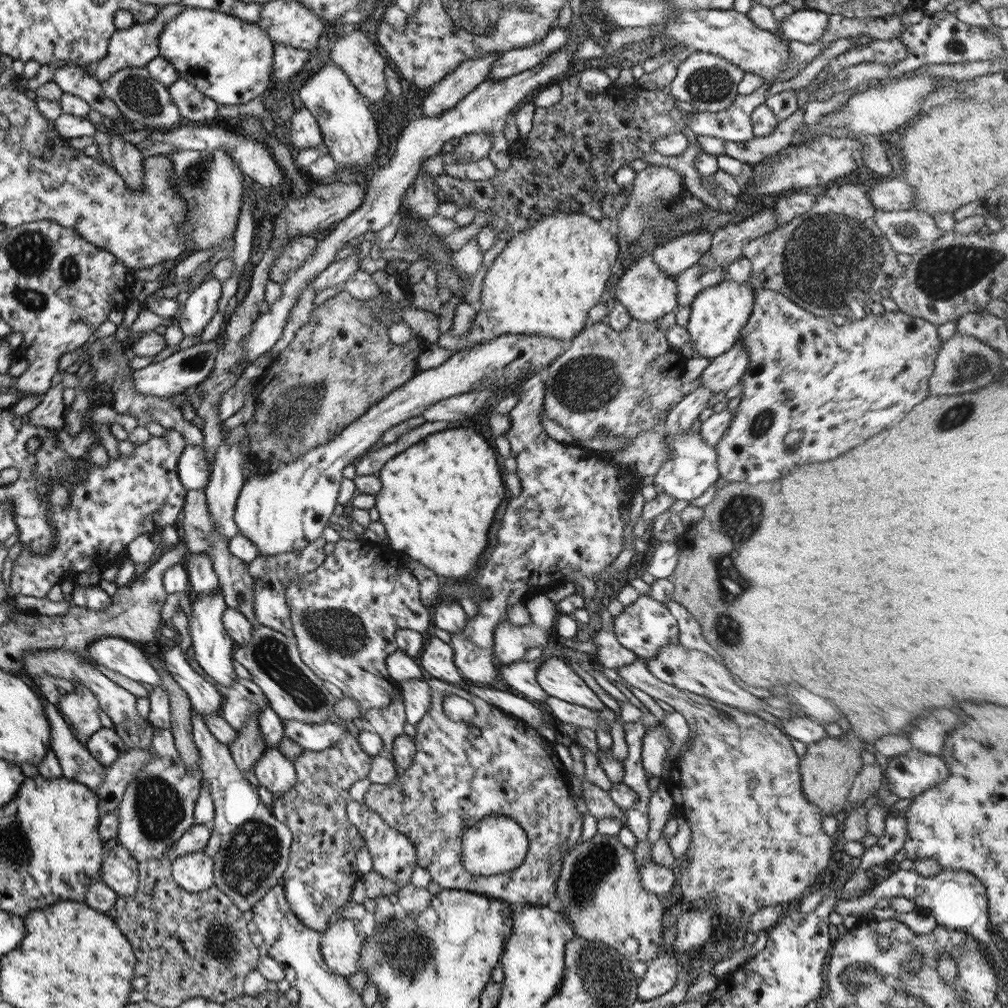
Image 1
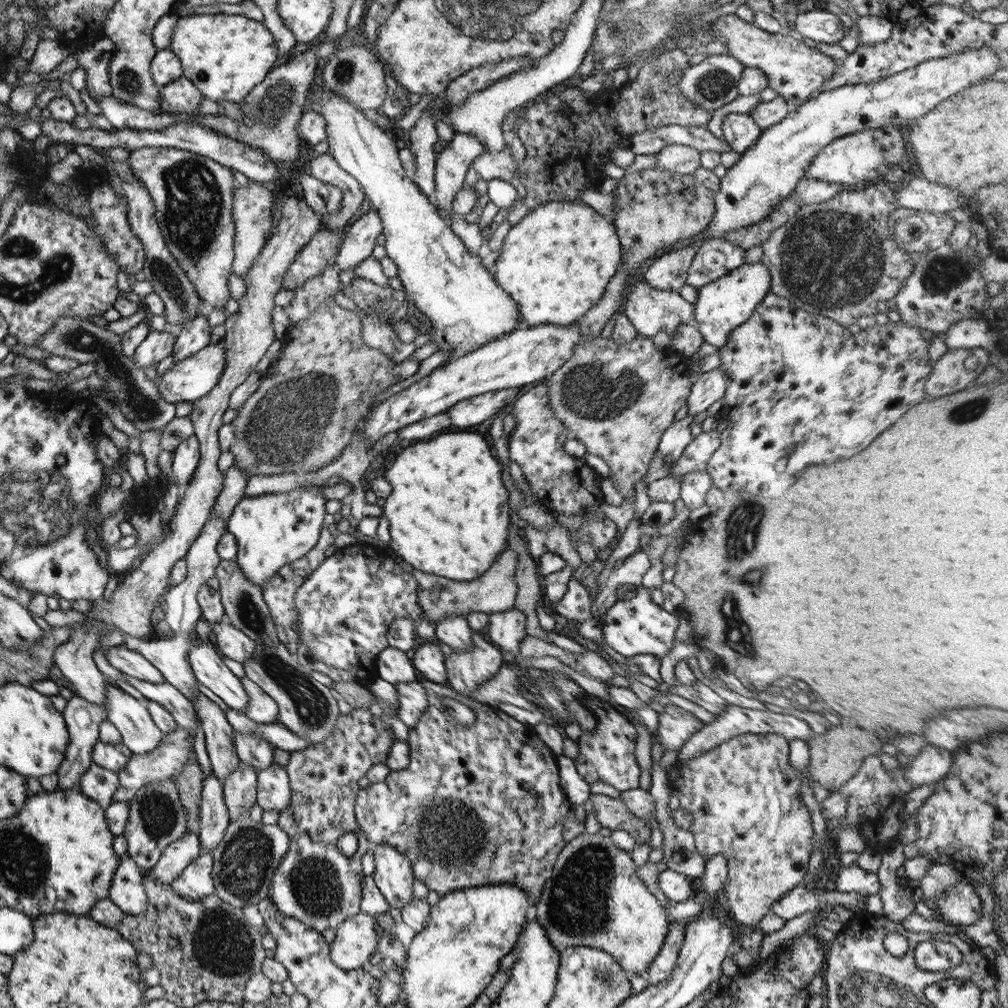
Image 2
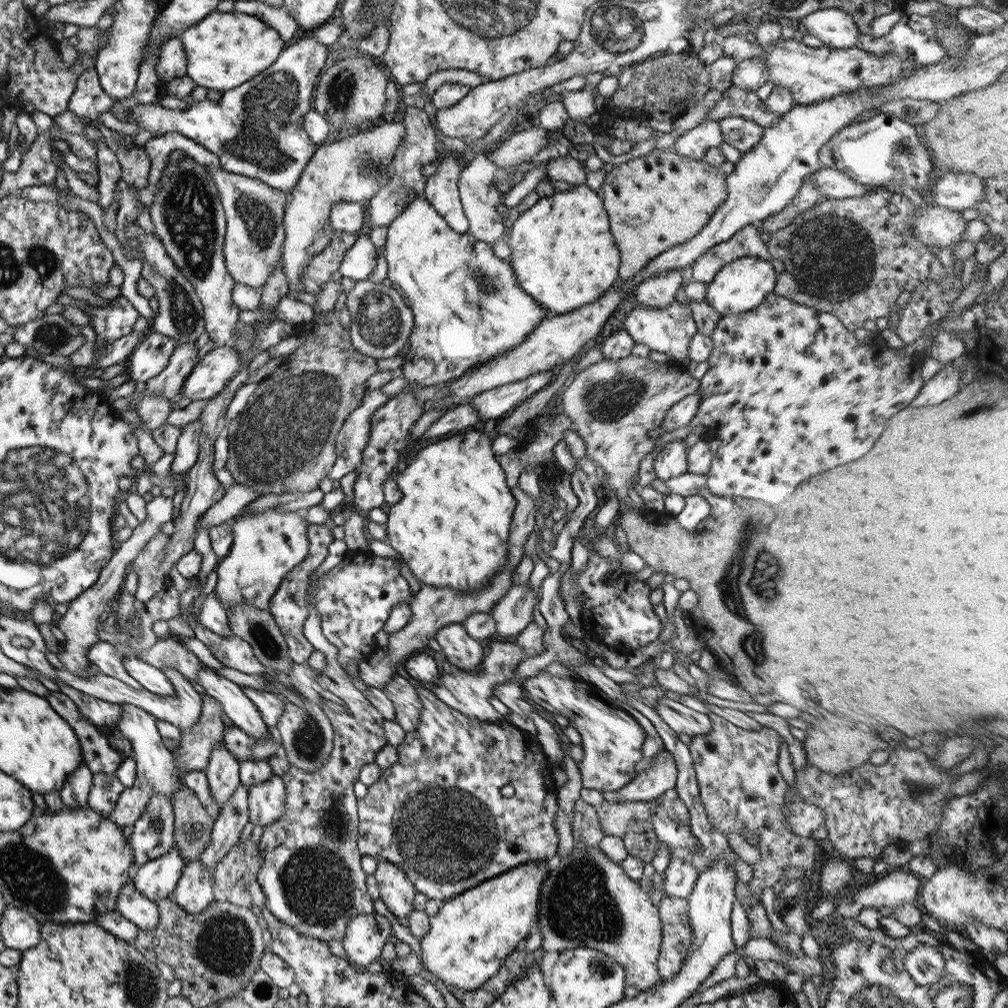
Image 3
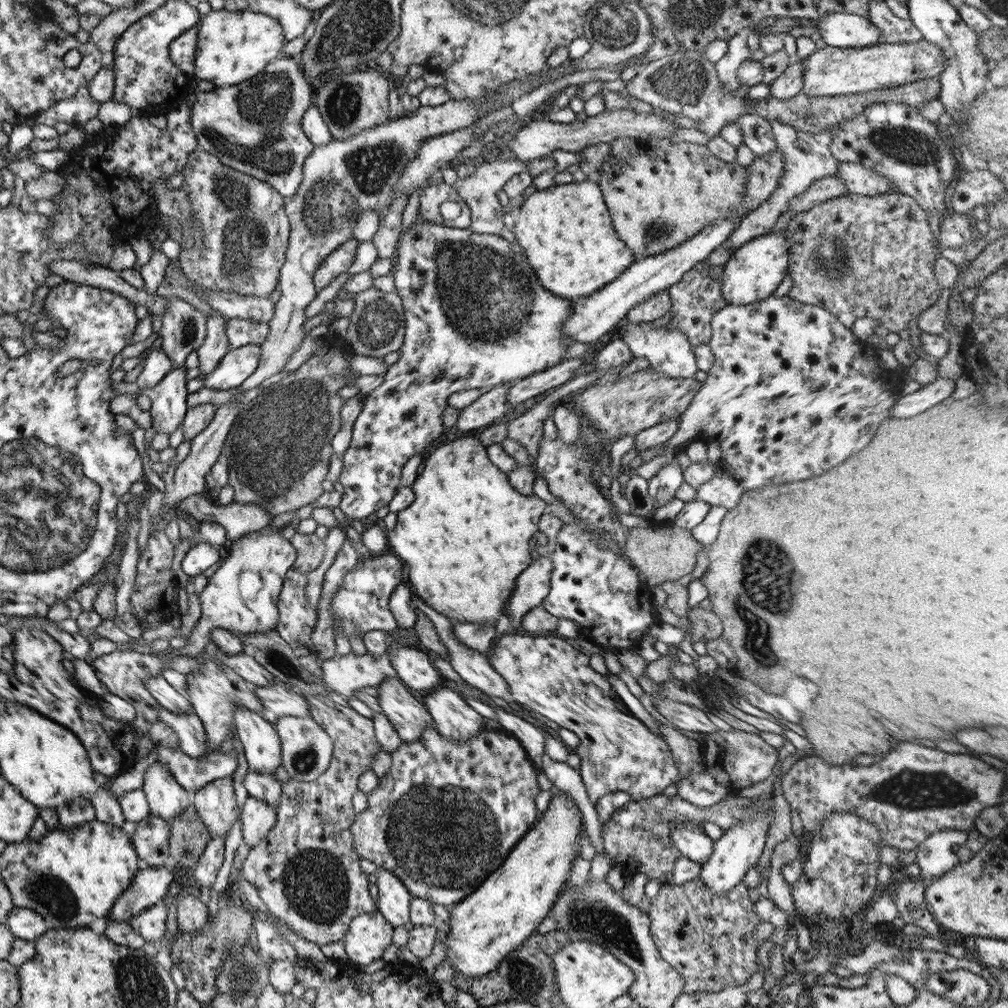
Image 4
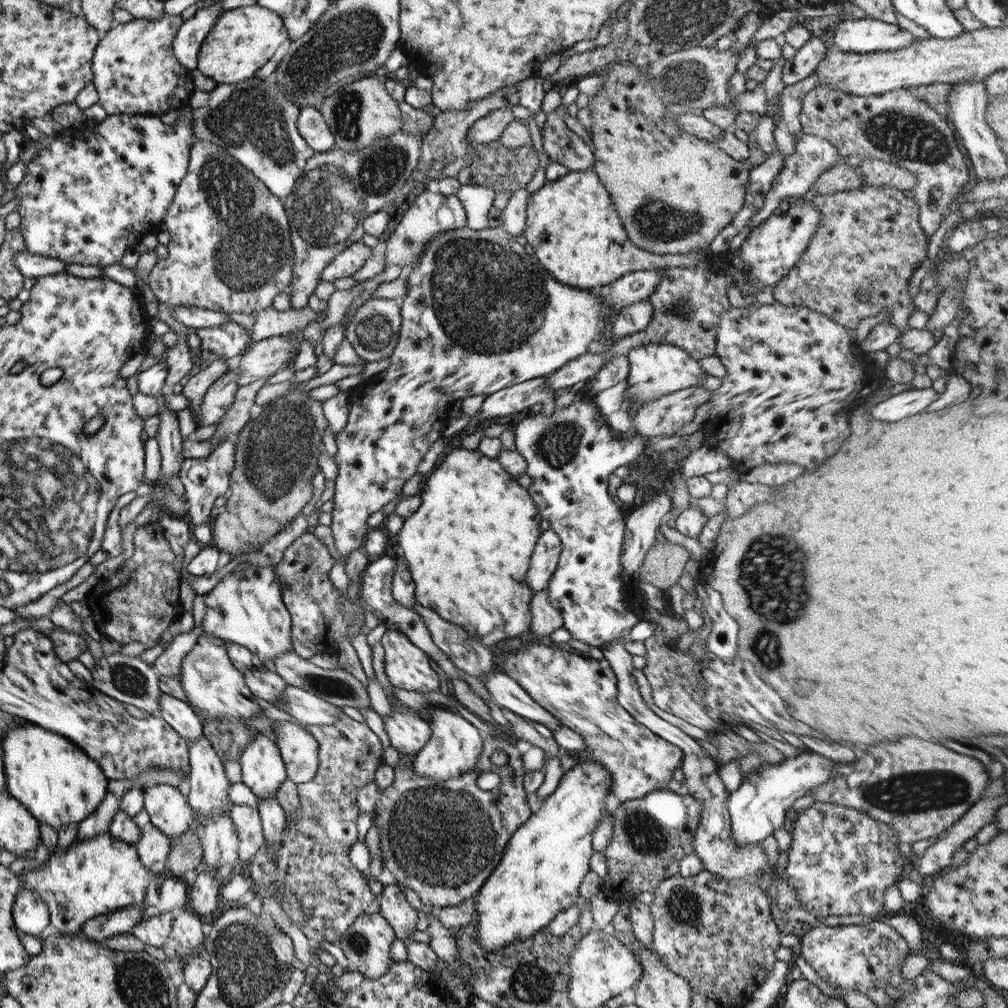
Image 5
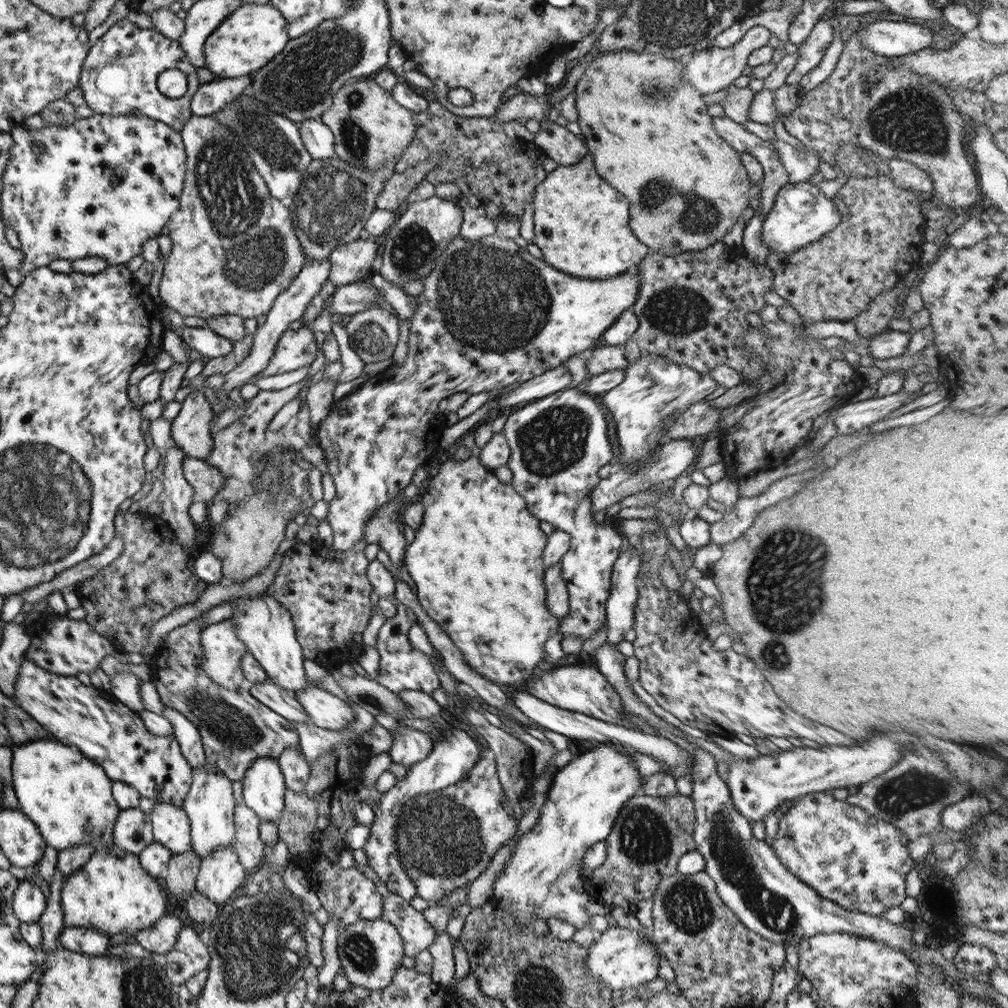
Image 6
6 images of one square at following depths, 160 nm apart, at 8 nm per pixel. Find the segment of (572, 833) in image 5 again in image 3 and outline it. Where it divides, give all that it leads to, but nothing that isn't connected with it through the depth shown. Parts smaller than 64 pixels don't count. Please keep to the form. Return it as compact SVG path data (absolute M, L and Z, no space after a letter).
M525 862L523 866L515 866L440 902L439 910L428 918L427 933L419 939L420 958L425 970L435 974L447 988L472 991L488 981L500 969L507 955L517 950L529 930L536 926L540 888L548 871L545 862Z

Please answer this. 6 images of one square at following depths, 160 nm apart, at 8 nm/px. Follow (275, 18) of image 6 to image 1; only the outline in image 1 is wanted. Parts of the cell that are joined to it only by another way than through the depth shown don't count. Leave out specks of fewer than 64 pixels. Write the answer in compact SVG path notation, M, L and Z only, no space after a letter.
M191 7L164 23L157 37L158 55L175 67L179 79L186 80L217 105L247 103L270 87L273 44L255 23L215 10Z

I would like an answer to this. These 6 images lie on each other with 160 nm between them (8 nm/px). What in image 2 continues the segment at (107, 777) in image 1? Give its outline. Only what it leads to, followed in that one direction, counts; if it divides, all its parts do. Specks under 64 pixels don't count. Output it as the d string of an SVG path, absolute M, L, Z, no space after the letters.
M176 728L170 733L159 736L159 744L145 754L132 754L125 766L117 772L117 790L111 796L111 803L128 802L139 788L155 781L165 781L166 778L175 778L181 769L188 763L194 733L189 730Z

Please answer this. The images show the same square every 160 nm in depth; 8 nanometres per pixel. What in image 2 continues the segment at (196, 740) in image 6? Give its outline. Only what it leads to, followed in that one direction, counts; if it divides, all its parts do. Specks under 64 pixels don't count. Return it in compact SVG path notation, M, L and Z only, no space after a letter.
M116 645L107 648L103 661L109 662L114 670L137 680L144 680L153 684L164 681L159 670L148 660L145 660L137 651L129 650L124 646Z

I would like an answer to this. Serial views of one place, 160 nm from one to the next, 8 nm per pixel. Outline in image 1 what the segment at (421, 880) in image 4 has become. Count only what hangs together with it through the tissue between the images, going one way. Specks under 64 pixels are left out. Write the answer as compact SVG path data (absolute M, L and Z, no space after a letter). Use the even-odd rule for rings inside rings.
M431 677L424 681L430 688L430 705L427 712L423 715L423 718L421 718L421 720L414 725L415 734L412 736L412 741L415 745L415 752L410 766L404 768L403 772L397 776L395 774L393 781L387 785L371 783L369 789L365 792L361 803L368 806L373 813L377 814L385 825L399 832L399 834L409 840L411 845L416 848L417 865L429 873L430 881L435 882L440 889L466 890L477 894L484 894L496 899L501 899L503 902L509 904L509 906L516 908L525 905L545 905L556 895L554 880L560 873L560 859L562 858L562 853L565 849L573 847L573 845L580 840L579 837L582 830L582 815L577 812L577 808L575 808L575 804L569 795L568 779L565 776L564 768L559 763L559 759L557 759L554 751L554 742L549 742L548 740L541 738L541 736L539 736L539 732L537 732L535 728L527 726L523 720L510 716L508 713L499 709L495 709L485 703L484 700L472 695L466 689L465 684L454 685ZM447 695L460 696L461 698L468 700L475 707L475 716L472 720L469 722L453 722L452 720L449 720L447 716L445 716L442 709L442 698ZM471 728L477 728L477 730L479 730L479 736L474 736L471 733ZM490 815L501 815L515 821L523 832L525 832L527 837L527 852L523 862L521 862L517 868L513 868L507 872L502 872L501 874L489 876L474 875L468 870L465 870L465 868L461 866L461 860L459 860L459 853L461 853L459 848L461 847L463 829L467 829L467 827L475 825L475 823L479 822L479 820L483 819L483 817Z

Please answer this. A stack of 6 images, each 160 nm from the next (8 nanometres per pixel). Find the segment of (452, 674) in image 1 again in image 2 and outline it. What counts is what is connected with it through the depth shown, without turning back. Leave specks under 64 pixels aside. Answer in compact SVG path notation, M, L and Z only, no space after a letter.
M423 642L423 645L415 650L410 663L423 679L437 684L445 684L444 657L435 643Z

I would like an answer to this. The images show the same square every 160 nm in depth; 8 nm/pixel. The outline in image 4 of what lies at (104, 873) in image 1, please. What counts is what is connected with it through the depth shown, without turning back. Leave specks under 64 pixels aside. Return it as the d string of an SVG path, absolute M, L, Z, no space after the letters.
M157 904L151 905L128 922L131 929L139 934L144 942L158 942L166 931L166 909Z

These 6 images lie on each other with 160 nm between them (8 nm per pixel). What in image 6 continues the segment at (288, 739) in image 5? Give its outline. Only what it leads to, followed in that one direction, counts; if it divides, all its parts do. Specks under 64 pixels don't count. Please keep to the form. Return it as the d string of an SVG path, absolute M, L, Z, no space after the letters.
M284 748L276 761L283 775L285 788L295 794L303 794L311 772L302 752L294 748Z

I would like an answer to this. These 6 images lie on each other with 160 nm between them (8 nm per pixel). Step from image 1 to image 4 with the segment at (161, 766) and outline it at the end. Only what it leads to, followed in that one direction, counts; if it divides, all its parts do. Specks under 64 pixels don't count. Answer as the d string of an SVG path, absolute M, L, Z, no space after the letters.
M147 814L136 824L130 837L136 857L143 860L147 867L163 867L170 864L168 856L168 838L170 824L161 818Z

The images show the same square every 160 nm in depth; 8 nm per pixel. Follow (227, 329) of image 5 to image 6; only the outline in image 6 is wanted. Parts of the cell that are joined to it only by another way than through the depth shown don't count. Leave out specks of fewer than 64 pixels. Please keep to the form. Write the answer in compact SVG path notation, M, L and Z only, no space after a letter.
M182 326L178 330L178 337L189 350L201 355L203 360L225 357L231 353L233 347L233 342L214 334L206 327L187 328L187 326Z

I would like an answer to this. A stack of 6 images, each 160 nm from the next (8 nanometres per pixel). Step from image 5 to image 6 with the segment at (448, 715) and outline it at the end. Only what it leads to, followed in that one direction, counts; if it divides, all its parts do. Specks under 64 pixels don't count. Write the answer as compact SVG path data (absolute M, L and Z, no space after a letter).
M451 726L449 729L433 733L433 737L434 744L429 754L426 754L423 760L415 762L413 766L407 768L406 773L401 778L396 779L395 785L388 792L381 793L377 804L372 806L375 818L369 827L365 846L362 848L367 859L367 867L373 870L373 874L376 874L379 880L384 882L387 890L398 894L407 902L415 896L416 888L407 876L405 869L401 868L401 864L398 862L398 854L395 850L396 835L395 830L392 829L395 827L397 815L401 813L403 806L407 802L413 801L415 797L456 785L479 760L477 759L479 750L475 741L463 729Z

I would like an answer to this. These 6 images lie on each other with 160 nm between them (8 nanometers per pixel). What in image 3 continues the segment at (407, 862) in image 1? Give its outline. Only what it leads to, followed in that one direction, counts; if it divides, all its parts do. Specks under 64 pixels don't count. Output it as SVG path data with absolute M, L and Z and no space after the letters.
M379 860L374 870L374 879L380 898L393 918L407 917L412 911L414 886L405 878L401 869L392 863Z

